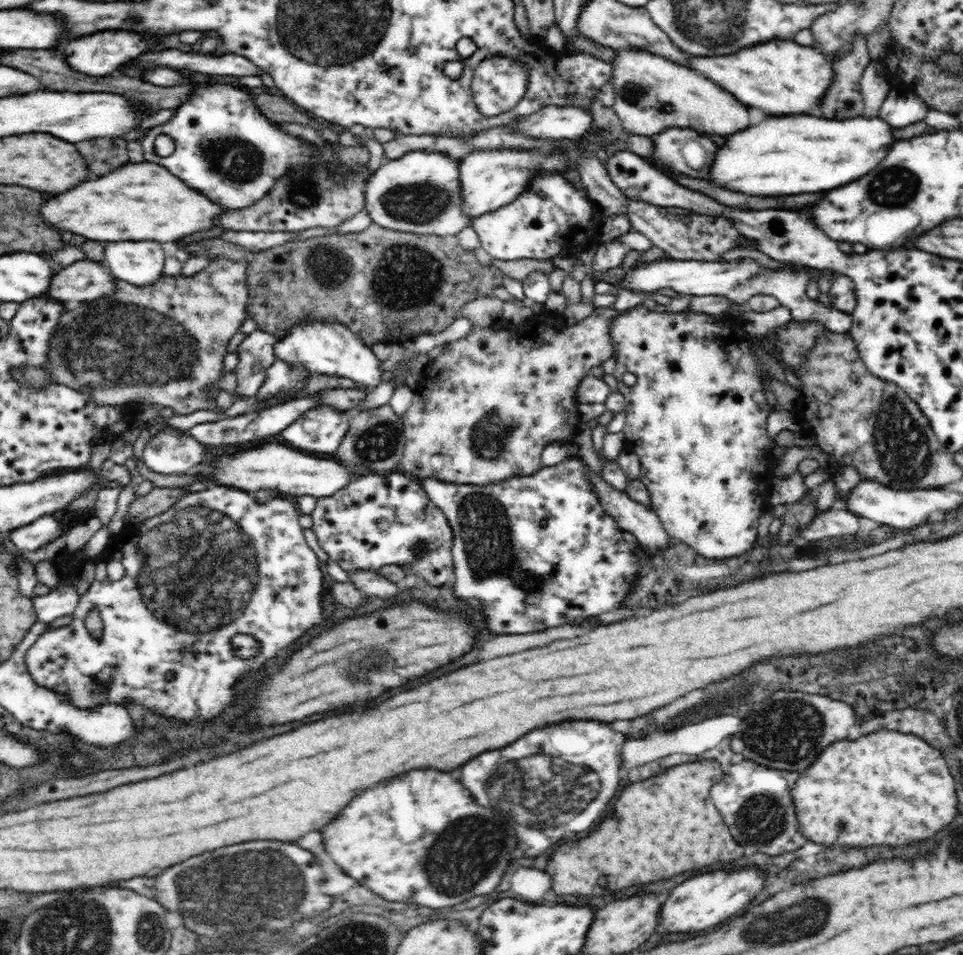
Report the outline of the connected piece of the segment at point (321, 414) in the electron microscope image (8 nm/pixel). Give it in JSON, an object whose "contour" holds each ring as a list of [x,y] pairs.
{"contour":[[[317,406],[287,426],[282,438],[300,450],[308,452],[336,452],[350,428],[348,412],[330,406]]]}

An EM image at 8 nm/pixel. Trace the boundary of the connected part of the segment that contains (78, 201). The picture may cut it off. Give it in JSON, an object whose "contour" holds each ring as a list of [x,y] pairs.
{"contour":[[[145,162],[127,163],[98,180],[82,182],[80,186],[50,196],[42,206],[42,218],[56,230],[86,236],[88,240],[107,243],[112,241],[156,241],[176,242],[193,232],[214,228],[213,222],[225,211],[196,192],[188,192],[174,176],[174,202],[152,198],[154,192],[162,190],[168,182],[168,170],[158,164]]]}

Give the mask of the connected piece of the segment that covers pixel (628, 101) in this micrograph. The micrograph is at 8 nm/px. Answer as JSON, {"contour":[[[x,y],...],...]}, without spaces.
{"contour":[[[616,51],[610,65],[610,81],[616,93],[612,109],[626,133],[650,136],[652,132],[660,132],[660,128],[678,124],[708,134],[730,136],[750,126],[750,112],[742,102],[690,68],[646,51]]]}

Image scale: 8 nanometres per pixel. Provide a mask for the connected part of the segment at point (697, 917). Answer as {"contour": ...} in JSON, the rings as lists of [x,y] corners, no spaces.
{"contour":[[[738,870],[738,872],[712,872],[694,876],[680,886],[676,886],[668,900],[662,904],[660,910],[660,926],[668,932],[698,932],[710,926],[716,926],[724,918],[730,918],[738,912],[746,902],[758,896],[764,886],[764,876],[760,870]]]}

